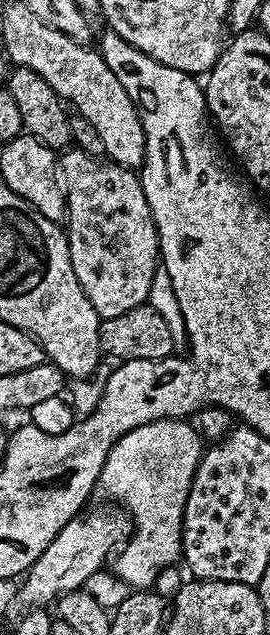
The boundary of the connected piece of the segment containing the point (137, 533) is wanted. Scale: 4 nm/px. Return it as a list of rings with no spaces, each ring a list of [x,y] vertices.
[[[163,419],[151,421],[116,440],[116,445],[110,451],[106,463],[100,472],[98,482],[99,492],[104,492],[108,499],[122,506],[130,514],[133,523],[132,536],[126,544],[115,554],[116,573],[132,585],[133,590],[144,591],[156,581],[156,576],[167,565],[179,562],[182,557],[182,542],[184,540],[184,508],[188,492],[192,486],[193,475],[197,465],[203,457],[204,441],[199,430],[190,426],[184,419]]]

